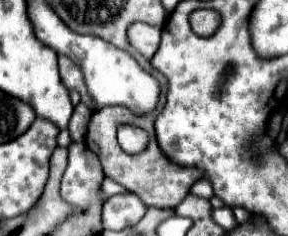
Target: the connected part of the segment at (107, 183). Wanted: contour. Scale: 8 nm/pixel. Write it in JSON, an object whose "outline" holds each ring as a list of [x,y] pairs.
{"outline":[[[104,179],[102,185],[100,185],[100,189],[102,189],[102,199],[108,199],[108,197],[112,197],[112,195],[116,195],[116,193],[126,191],[122,185],[118,185],[118,183],[112,181],[112,179]]]}

